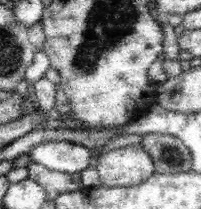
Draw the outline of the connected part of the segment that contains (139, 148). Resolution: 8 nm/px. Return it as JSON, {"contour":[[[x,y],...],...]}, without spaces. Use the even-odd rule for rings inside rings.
{"contour":[[[141,144],[117,148],[99,157],[96,170],[107,187],[137,186],[155,173],[151,156]]]}

